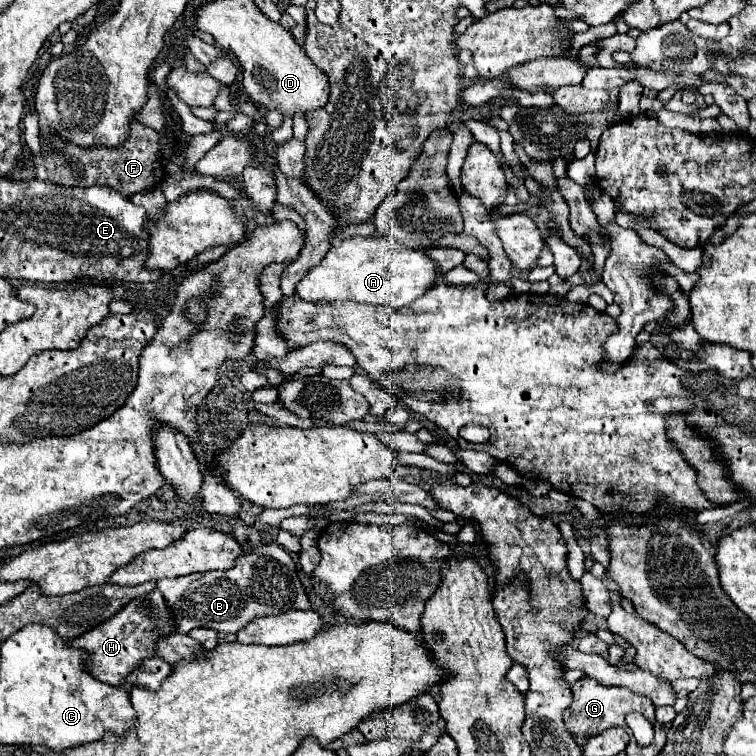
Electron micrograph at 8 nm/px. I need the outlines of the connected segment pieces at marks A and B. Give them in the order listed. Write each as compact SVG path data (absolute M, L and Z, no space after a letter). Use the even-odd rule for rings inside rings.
M348 237L342 243L328 249L320 265L312 267L306 277L296 285L298 297L304 301L356 301L370 305L388 305L402 309L422 297L436 281L436 263L422 251L408 249L390 237Z
M262 545L242 553L232 569L206 571L156 583L176 615L178 633L188 633L196 627L210 627L220 633L238 633L252 619L278 615L292 609L312 609L304 585L296 573L296 563L280 545Z

